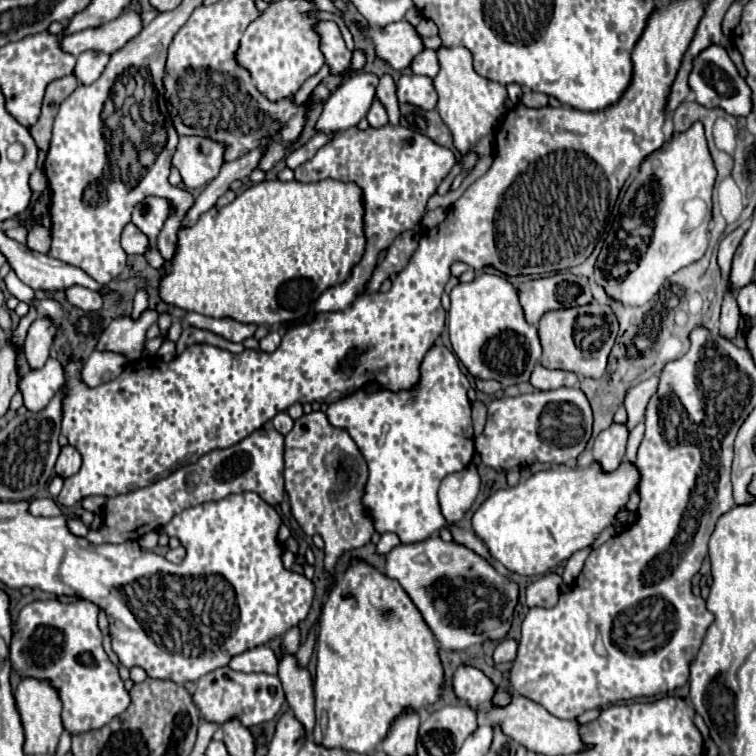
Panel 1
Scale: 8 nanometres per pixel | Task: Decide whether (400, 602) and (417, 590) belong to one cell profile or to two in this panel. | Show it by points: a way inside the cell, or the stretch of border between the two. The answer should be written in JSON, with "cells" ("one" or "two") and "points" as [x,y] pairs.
{"cells":"two","points":[[384,571],[390,578],[396,579],[400,586],[408,593],[416,608],[422,613],[426,624],[434,633],[439,648]]}

